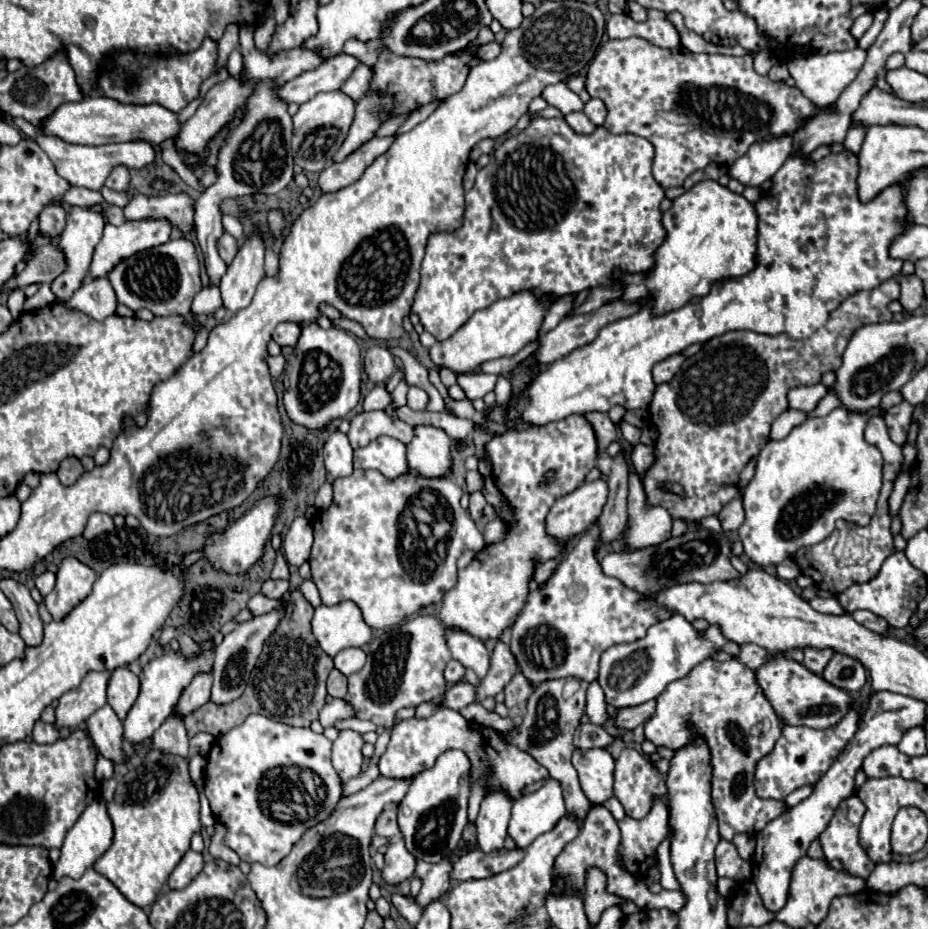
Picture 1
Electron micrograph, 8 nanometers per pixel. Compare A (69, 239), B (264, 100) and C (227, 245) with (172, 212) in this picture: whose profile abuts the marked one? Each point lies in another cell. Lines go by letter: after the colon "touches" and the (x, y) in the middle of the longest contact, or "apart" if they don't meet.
A: apart
B: touches (194, 214)
C: apart

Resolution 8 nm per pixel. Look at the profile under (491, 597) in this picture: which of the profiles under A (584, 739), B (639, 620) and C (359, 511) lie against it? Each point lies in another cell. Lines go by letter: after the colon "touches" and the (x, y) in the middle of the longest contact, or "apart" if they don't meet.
A: apart
B: touches (520, 610)
C: touches (452, 586)

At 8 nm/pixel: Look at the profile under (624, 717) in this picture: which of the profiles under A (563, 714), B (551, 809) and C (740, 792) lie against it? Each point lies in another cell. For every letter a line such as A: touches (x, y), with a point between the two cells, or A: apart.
A: apart
B: apart
C: touches (653, 713)

